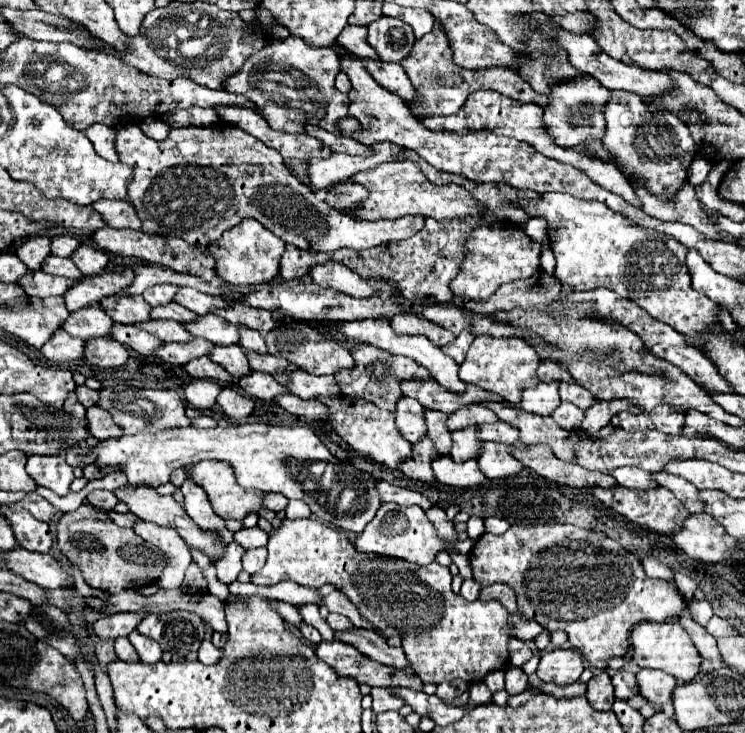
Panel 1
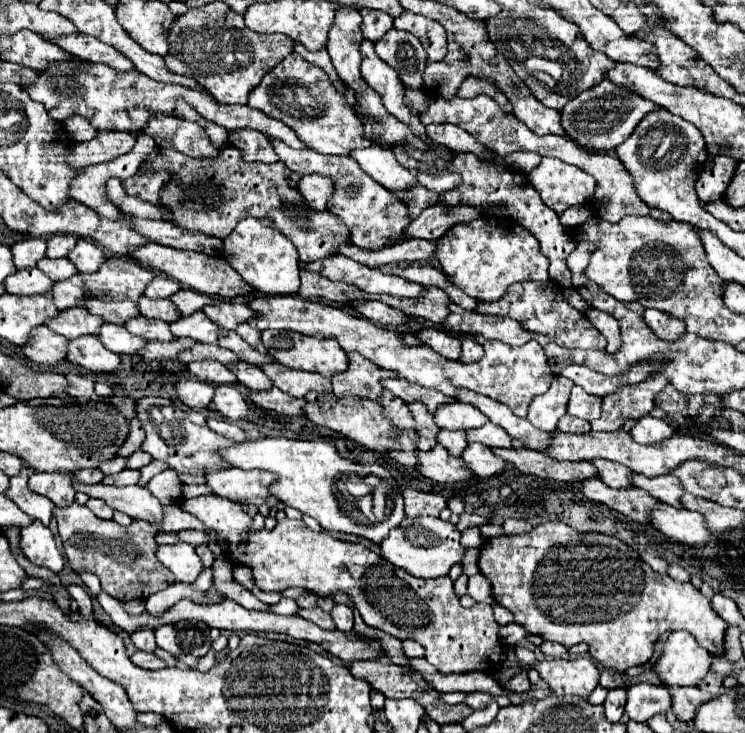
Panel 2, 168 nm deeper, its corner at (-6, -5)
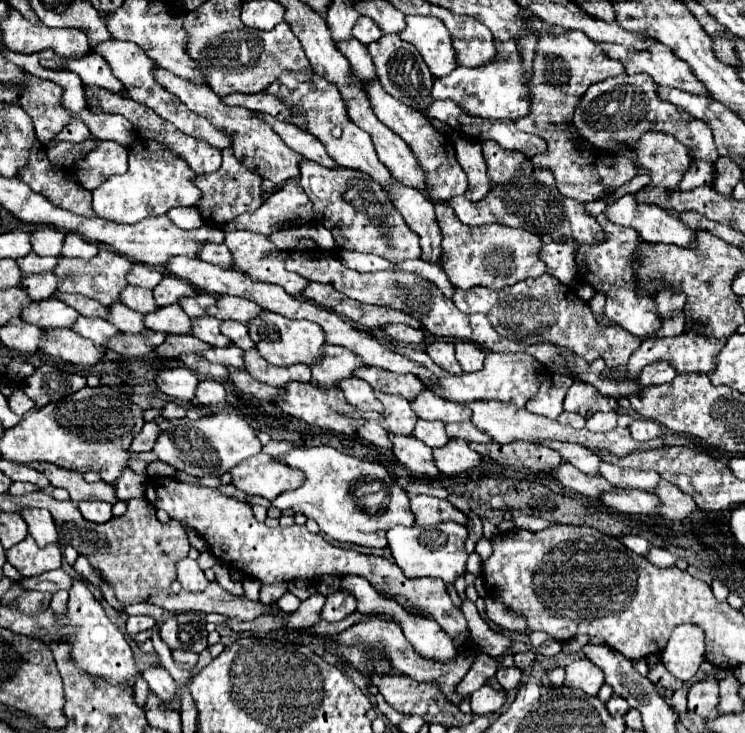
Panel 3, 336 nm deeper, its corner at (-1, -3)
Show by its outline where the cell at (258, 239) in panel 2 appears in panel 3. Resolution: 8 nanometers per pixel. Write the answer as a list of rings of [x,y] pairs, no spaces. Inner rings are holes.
[[[232,231],[232,233],[226,233],[226,241],[224,243],[232,251],[232,255],[234,255],[236,269],[246,273],[250,279],[260,281],[260,283],[280,285],[280,287],[284,287],[286,293],[290,293],[294,297],[302,297],[302,291],[306,289],[308,281],[302,275],[298,275],[298,273],[286,271],[286,267],[284,267],[286,253],[276,249],[274,243],[270,243],[270,239],[266,235],[254,235],[250,231]]]

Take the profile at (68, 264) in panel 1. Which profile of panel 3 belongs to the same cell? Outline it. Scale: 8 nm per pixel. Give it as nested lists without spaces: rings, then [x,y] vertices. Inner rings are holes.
[[[30,251],[30,255],[26,255],[26,257],[18,259],[16,263],[18,263],[18,267],[20,267],[20,271],[22,271],[22,273],[30,275],[30,273],[52,271],[52,269],[56,267],[56,261],[58,261],[56,257],[54,257],[54,259],[50,259],[50,257],[40,257],[40,255],[36,255],[34,251]]]

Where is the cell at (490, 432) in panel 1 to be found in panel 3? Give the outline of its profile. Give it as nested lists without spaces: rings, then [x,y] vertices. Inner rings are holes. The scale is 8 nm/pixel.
[[[470,421],[446,423],[446,435],[448,437],[460,437],[464,441],[476,441],[476,443],[490,443],[492,441],[490,437],[486,437],[486,433],[478,431]]]

